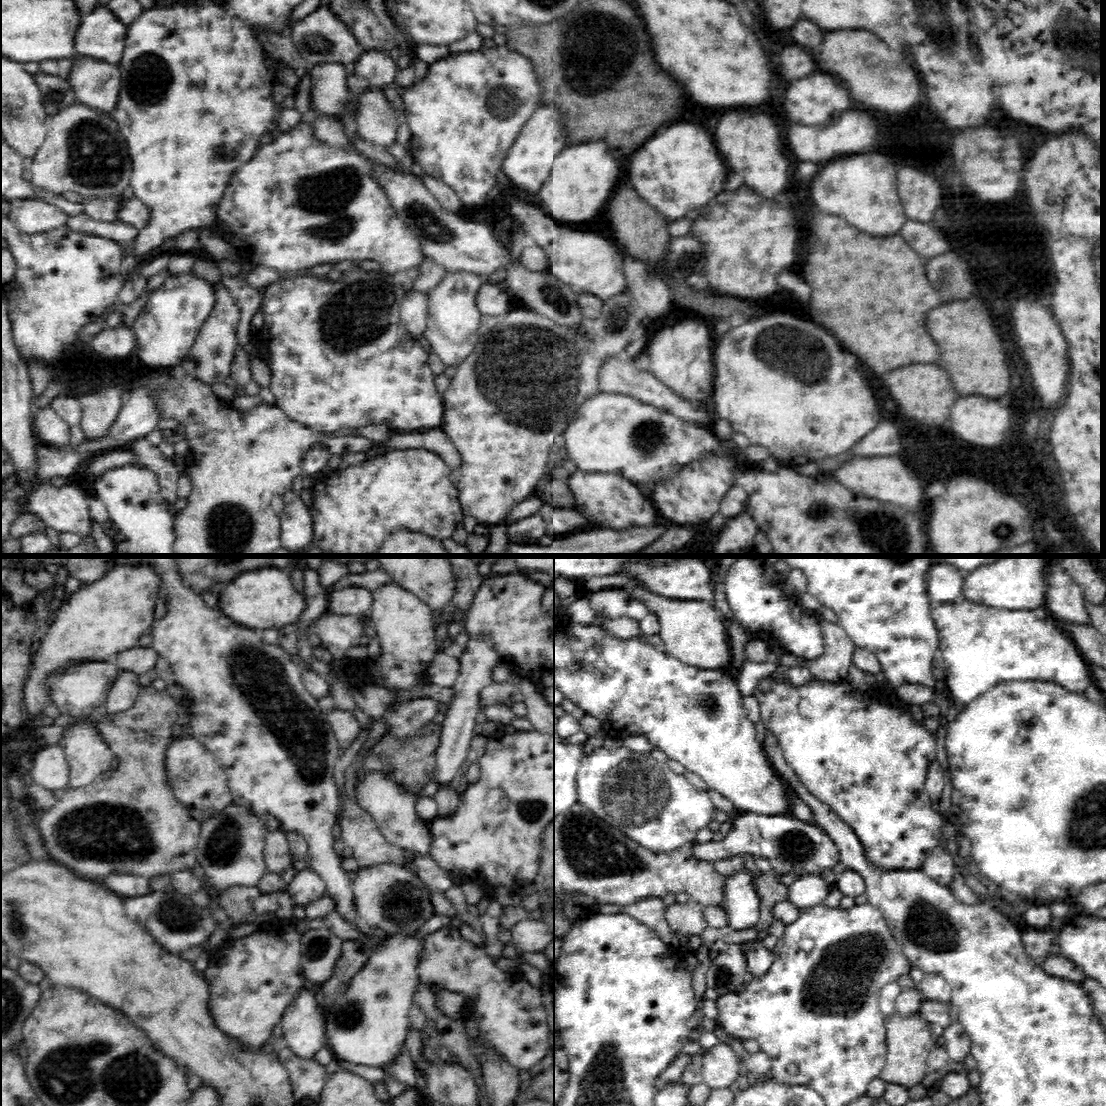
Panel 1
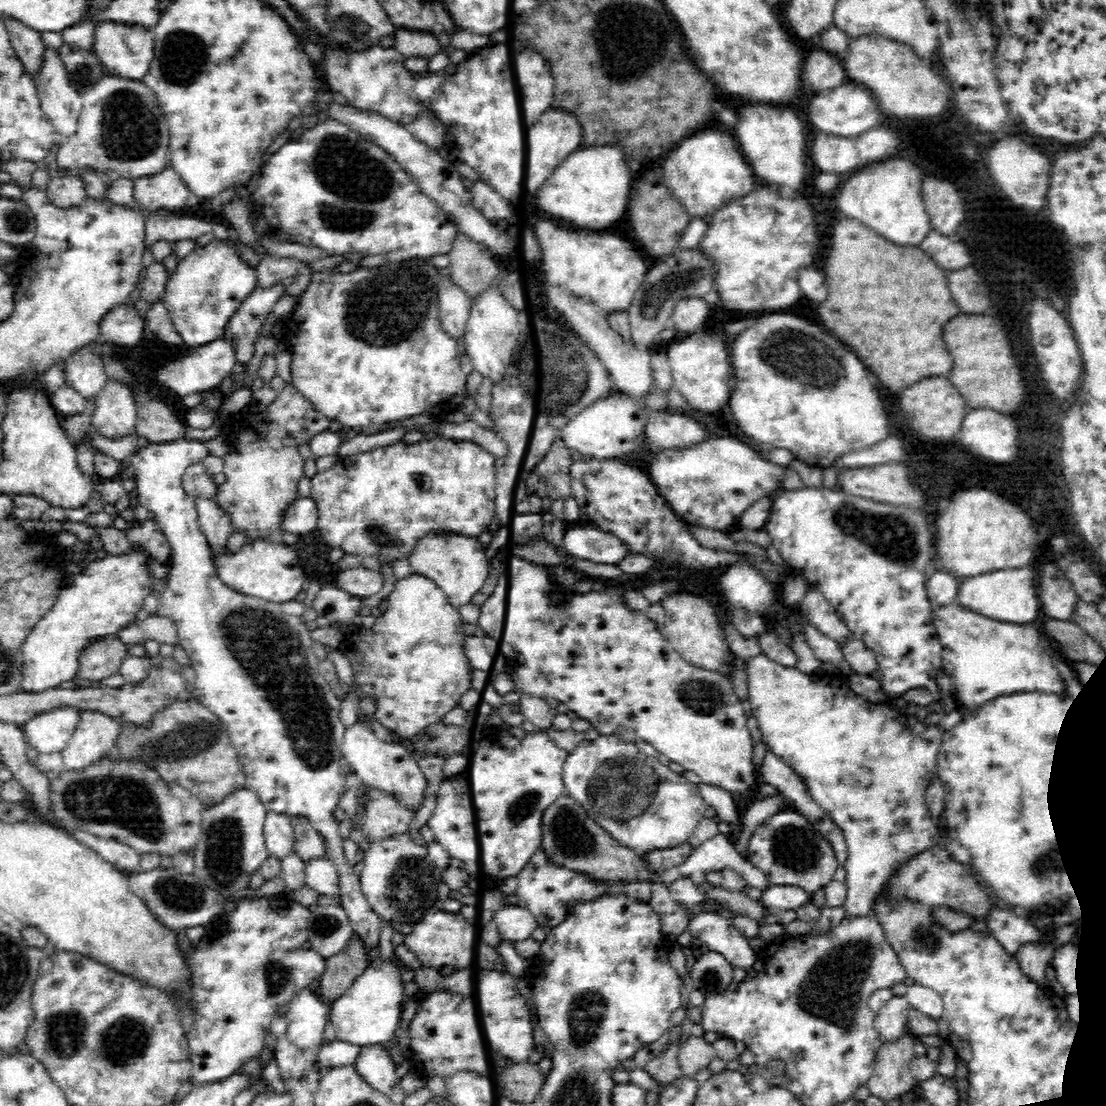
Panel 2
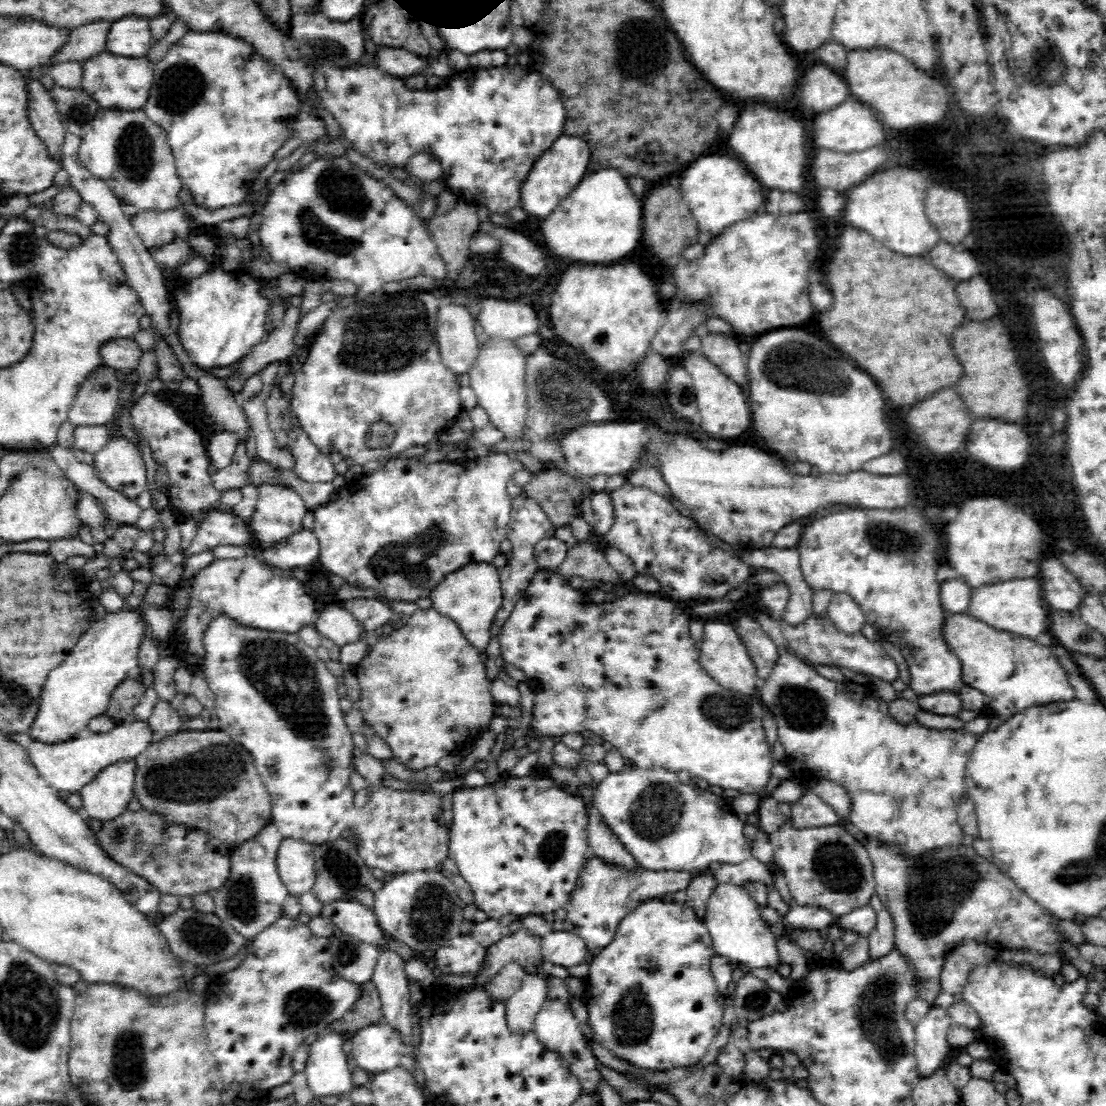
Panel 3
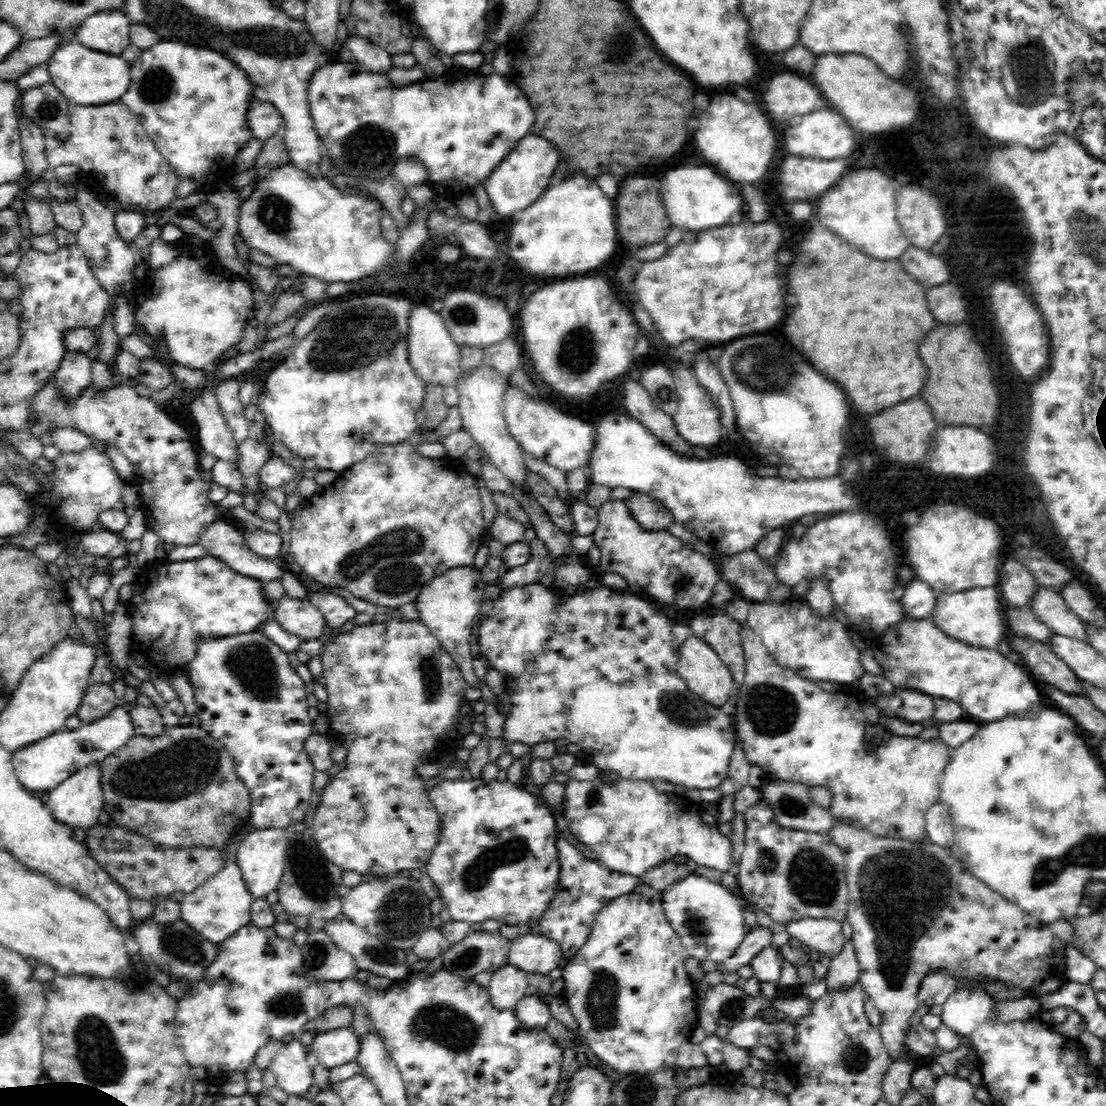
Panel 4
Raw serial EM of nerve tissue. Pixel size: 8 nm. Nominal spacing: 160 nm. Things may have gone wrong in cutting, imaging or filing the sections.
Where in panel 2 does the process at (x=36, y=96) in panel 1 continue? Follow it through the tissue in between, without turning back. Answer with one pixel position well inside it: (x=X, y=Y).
(x=62, y=104)

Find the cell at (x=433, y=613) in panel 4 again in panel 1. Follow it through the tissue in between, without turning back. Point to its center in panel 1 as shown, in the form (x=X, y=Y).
(x=413, y=564)

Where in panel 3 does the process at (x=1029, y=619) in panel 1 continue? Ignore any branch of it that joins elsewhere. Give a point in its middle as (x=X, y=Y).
(x=1013, y=671)

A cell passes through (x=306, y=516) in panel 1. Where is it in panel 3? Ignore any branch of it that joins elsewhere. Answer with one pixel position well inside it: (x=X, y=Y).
(x=299, y=550)

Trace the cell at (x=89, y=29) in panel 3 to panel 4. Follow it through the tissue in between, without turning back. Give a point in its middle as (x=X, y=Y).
(x=28, y=54)

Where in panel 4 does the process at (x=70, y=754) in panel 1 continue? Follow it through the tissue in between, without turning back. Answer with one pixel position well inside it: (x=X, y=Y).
(x=77, y=803)

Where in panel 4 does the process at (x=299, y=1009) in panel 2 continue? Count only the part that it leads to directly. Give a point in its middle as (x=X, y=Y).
(x=292, y=1072)

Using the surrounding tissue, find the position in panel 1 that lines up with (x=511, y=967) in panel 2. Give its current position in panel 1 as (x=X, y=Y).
(x=533, y=982)

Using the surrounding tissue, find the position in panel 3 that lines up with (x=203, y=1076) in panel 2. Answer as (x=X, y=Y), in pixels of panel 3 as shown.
(x=231, y=1105)

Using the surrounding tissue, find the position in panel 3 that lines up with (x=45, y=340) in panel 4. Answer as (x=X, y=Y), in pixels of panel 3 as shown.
(x=67, y=347)

